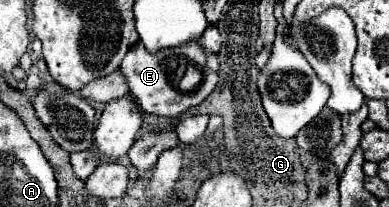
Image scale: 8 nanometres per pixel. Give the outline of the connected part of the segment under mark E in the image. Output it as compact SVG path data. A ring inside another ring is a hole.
M193 41L193 43L189 43L189 45L183 45L183 47L159 51L159 53L155 53L155 55L151 55L151 53L143 47L143 43L137 43L137 45L131 47L129 53L125 55L125 59L123 59L123 63L121 63L121 71L123 71L125 79L129 81L131 95L139 101L139 105L141 105L141 109L143 109L145 113L159 115L159 117L167 117L167 119L169 119L169 117L177 119L177 117L181 117L181 113L185 113L189 107L195 107L195 105L203 103L203 101L209 97L209 93L215 89L215 85L219 83L219 75L217 75L215 71L211 71L205 61L207 61L207 55L205 55L203 47L201 47L197 41ZM173 59L187 59L189 63L195 63L195 65L199 65L199 67L203 69L203 83L197 87L197 91L193 91L193 93L181 93L181 91L175 87L175 83L171 81L171 79L173 79L173 77L171 77L171 61L173 61Z

